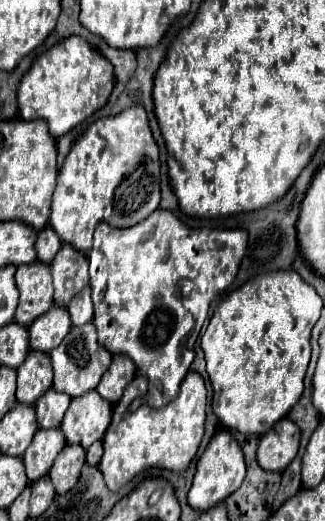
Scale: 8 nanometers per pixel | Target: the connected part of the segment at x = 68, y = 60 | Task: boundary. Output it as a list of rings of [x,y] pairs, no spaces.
[[[72,35],[42,53],[18,87],[18,111],[26,121],[44,119],[52,137],[60,137],[104,107],[114,87],[112,65],[82,37]]]

